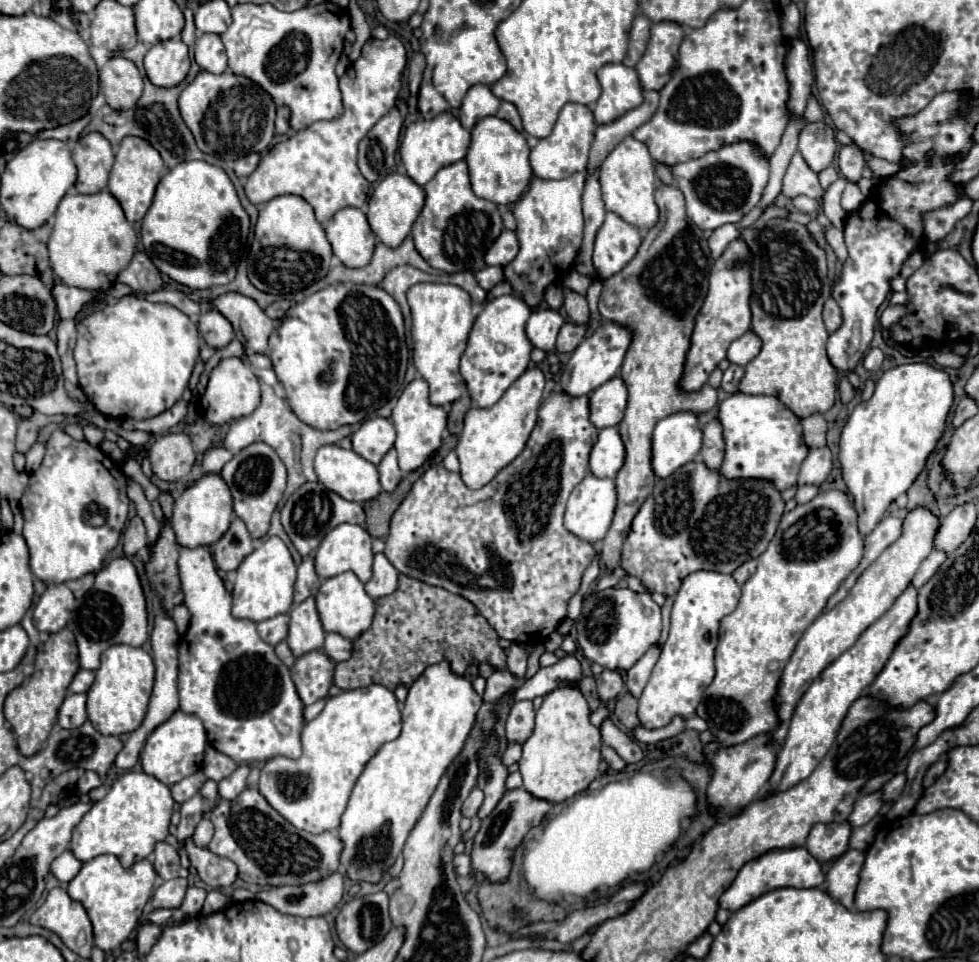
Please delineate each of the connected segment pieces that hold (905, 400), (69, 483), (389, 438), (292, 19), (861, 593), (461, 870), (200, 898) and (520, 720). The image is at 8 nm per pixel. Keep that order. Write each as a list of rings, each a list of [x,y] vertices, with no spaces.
[[[910,362],[886,370],[876,380],[872,398],[860,402],[850,414],[840,436],[838,458],[864,536],[880,522],[886,506],[904,494],[924,470],[928,456],[944,434],[952,402],[954,388],[948,372],[926,362]]]
[[[64,430],[52,432],[46,444],[46,456],[36,472],[30,474],[30,484],[20,498],[24,516],[24,540],[30,548],[30,568],[36,578],[46,584],[60,584],[76,580],[84,574],[98,572],[108,552],[112,552],[120,540],[122,528],[128,520],[128,496],[120,474],[120,468],[96,446],[86,440],[74,440]]]
[[[372,418],[360,424],[350,436],[352,450],[372,464],[378,464],[382,456],[394,446],[396,430],[388,418]]]
[[[322,2],[316,6],[306,6],[294,12],[276,10],[272,4],[238,4],[232,8],[232,24],[220,36],[228,56],[228,68],[234,74],[250,76],[256,84],[262,84],[274,102],[286,104],[292,110],[290,126],[294,130],[302,130],[318,120],[334,120],[342,114],[342,98],[338,90],[338,76],[334,74],[334,66],[344,48],[344,36],[350,30],[348,10],[336,6],[334,2]]]
[[[928,508],[910,510],[906,514],[906,518],[902,520],[900,538],[894,544],[890,544],[858,576],[856,584],[852,586],[852,590],[848,592],[848,596],[842,602],[838,602],[832,610],[822,612],[812,622],[812,626],[804,632],[804,636],[800,638],[800,642],[798,642],[798,646],[796,646],[796,650],[794,650],[794,654],[782,674],[780,692],[776,698],[780,726],[772,732],[774,742],[780,744],[786,738],[788,724],[790,724],[796,702],[806,692],[806,688],[820,676],[822,668],[826,668],[826,664],[834,662],[842,652],[846,652],[846,648],[850,648],[850,644],[854,644],[854,640],[858,640],[858,636],[874,620],[878,620],[878,616],[882,616],[882,612],[886,612],[886,608],[890,608],[890,604],[894,604],[894,600],[910,586],[916,570],[920,568],[924,558],[934,550],[934,536],[936,536],[938,528],[940,528],[940,518],[936,514],[932,514]]]
[[[466,853],[458,854],[454,857],[453,863],[458,876],[468,876],[470,874],[470,855]]]
[[[190,886],[188,892],[186,892],[186,898],[180,906],[180,912],[184,916],[198,916],[200,910],[202,910],[202,904],[204,904],[204,898],[206,898],[206,892],[202,888],[196,888],[196,886]]]
[[[530,700],[514,702],[506,720],[508,744],[524,744],[534,732],[534,706]]]

